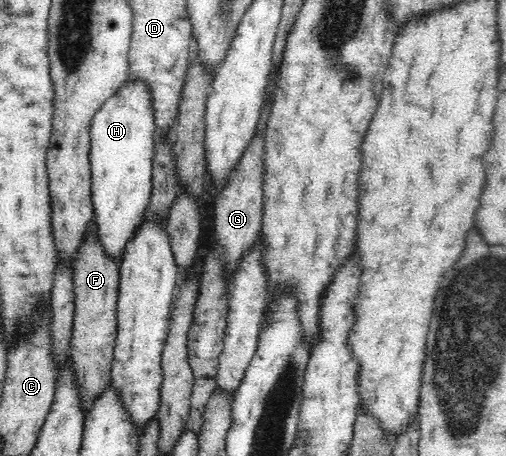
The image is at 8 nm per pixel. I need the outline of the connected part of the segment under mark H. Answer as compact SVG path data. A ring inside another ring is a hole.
M143 82L119 88L92 118L89 156L93 223L105 254L119 267L131 236L143 224L150 206L154 134L150 88Z

